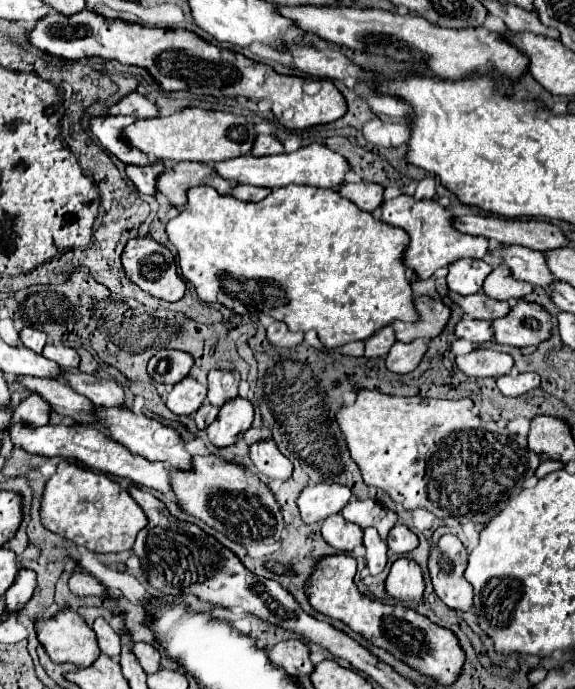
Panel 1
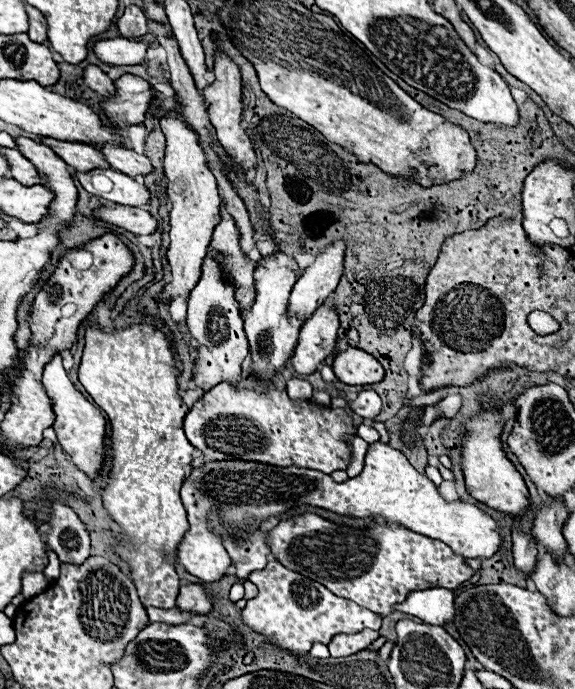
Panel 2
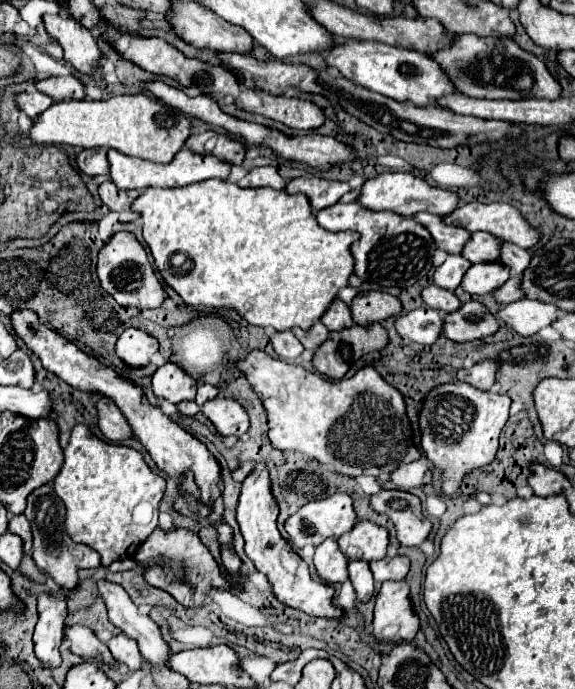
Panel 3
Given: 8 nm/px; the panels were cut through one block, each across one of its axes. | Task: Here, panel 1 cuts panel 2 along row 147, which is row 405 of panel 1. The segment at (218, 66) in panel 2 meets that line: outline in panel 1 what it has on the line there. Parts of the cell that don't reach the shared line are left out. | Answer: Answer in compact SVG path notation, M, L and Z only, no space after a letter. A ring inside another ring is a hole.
M232 398L220 408L218 418L206 428L208 438L214 446L224 448L234 444L254 420L254 408L246 398Z

